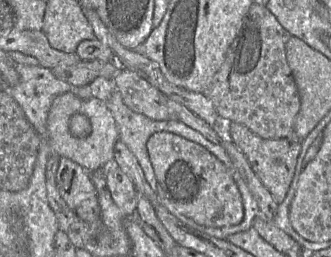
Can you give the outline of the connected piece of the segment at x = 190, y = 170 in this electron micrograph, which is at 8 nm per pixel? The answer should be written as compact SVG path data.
M156 132L147 141L147 151L163 199L180 214L206 227L227 227L242 221L242 197L230 170L204 147L170 132Z

